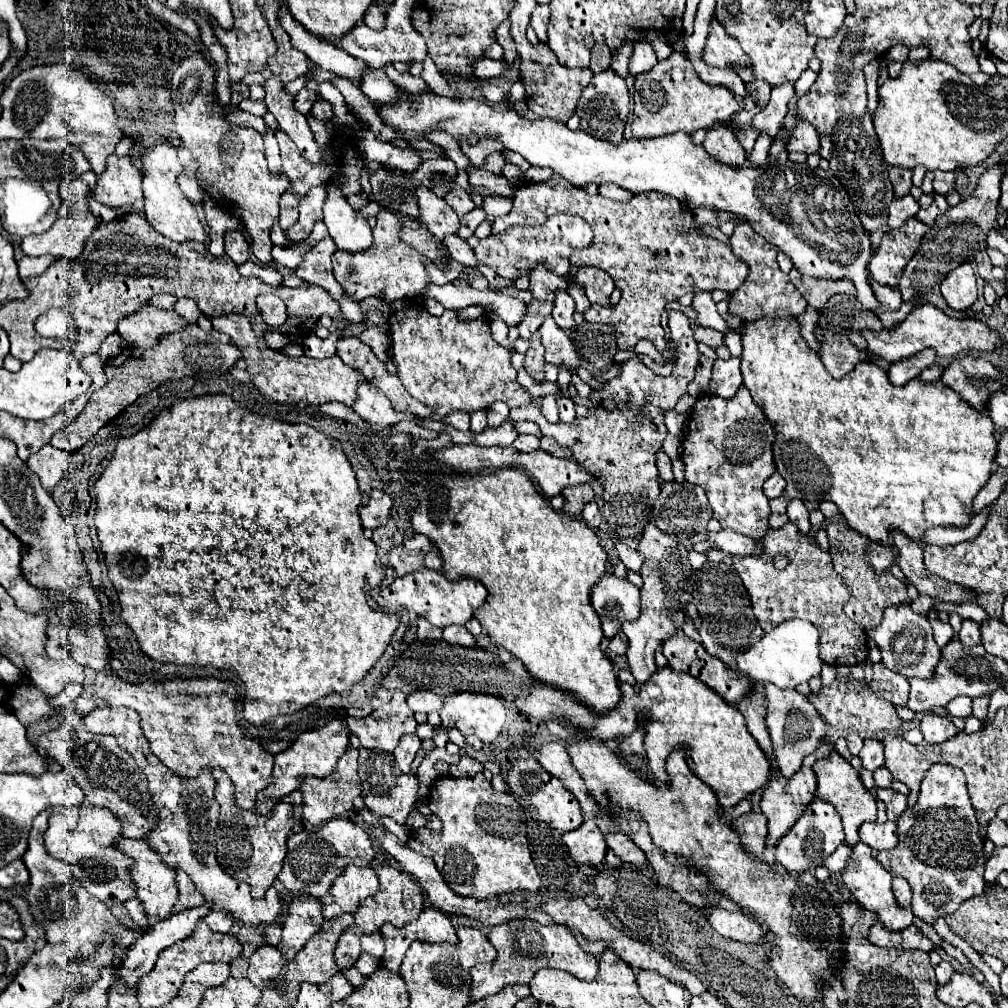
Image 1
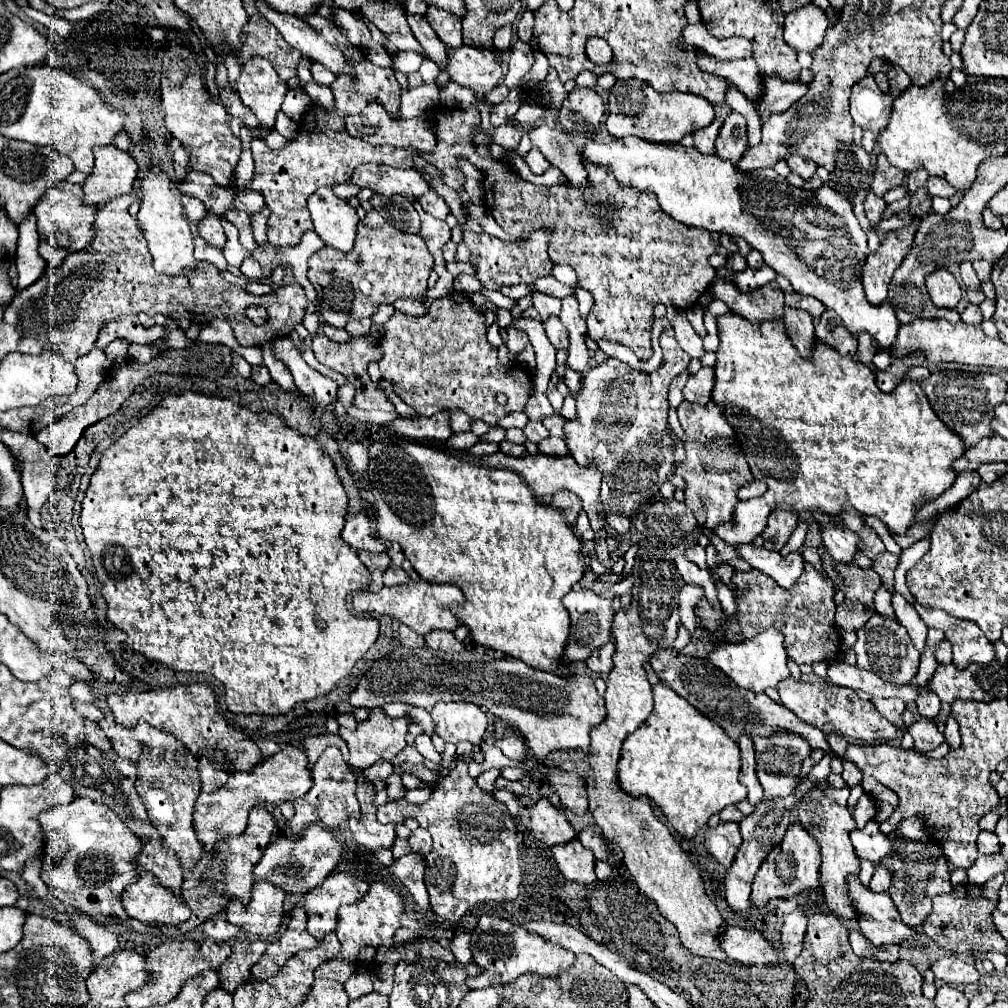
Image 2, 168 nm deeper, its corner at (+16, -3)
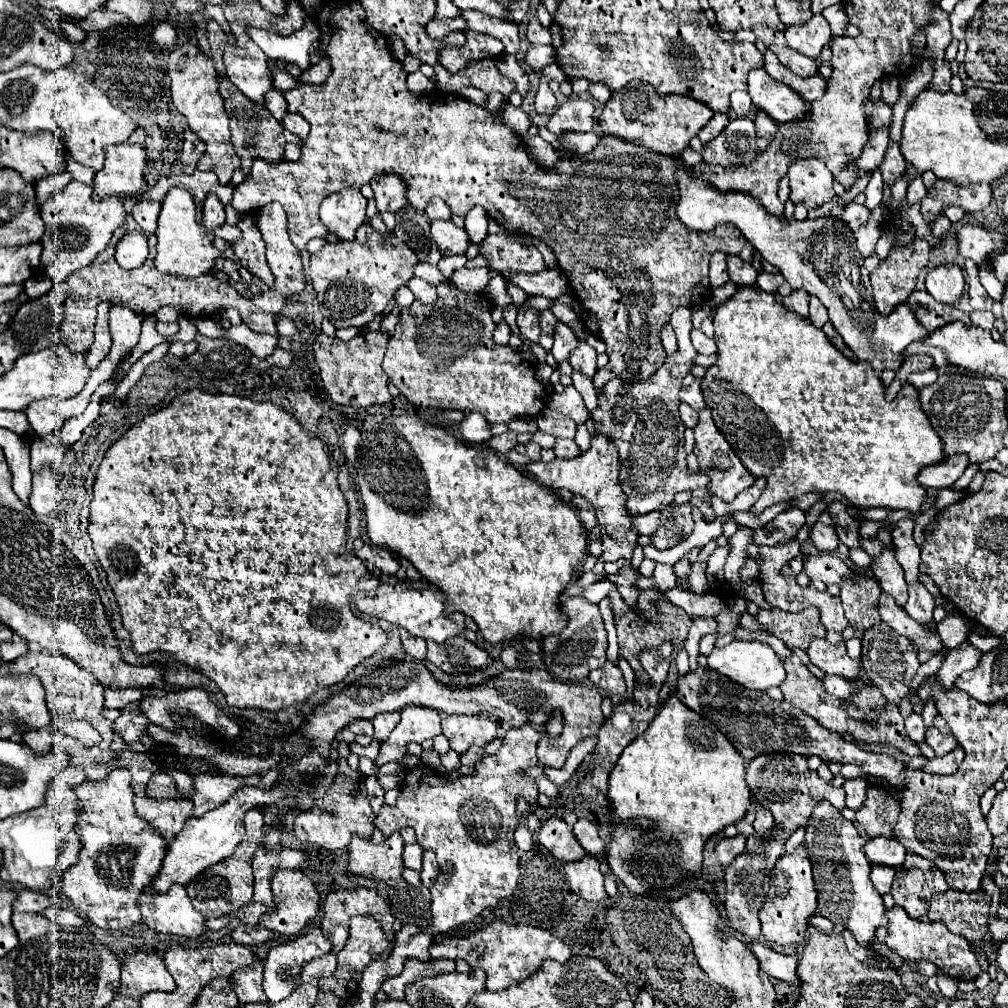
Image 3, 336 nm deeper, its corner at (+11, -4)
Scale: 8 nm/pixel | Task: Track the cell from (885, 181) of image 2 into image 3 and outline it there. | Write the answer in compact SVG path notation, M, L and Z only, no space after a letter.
M889 142L889 148L881 162L881 172L883 172L885 186L893 186L899 178L907 174L907 164L905 158L901 156L901 150L897 148L897 142Z

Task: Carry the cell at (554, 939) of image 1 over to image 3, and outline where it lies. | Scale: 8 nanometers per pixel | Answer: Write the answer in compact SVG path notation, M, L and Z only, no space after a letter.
M493 922L487 928L473 932L463 938L447 938L441 944L433 944L429 948L431 958L463 958L469 962L471 968L481 968L487 974L487 990L503 990L511 984L523 982L529 974L537 972L545 960L567 962L571 958L571 948L555 938L551 932L527 924L507 924L507 922Z

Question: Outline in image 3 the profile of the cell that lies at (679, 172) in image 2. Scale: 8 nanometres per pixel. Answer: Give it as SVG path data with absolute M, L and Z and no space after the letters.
M685 148L677 156L677 160L679 160L679 166L675 170L675 180L677 180L677 188L679 188L679 202L677 202L677 208L675 208L677 218L693 232L711 232L719 224L737 226L743 232L743 236L759 250L759 254L767 262L771 262L775 268L779 268L779 272L791 284L793 290L799 290L799 288L807 290L811 296L817 296L821 300L821 304L829 312L829 322L833 322L833 326L837 328L837 332L841 334L845 344L855 352L855 356L859 360L869 362L875 368L875 372L883 372L887 368L897 370L903 364L905 348L911 342L921 340L921 338L927 336L927 330L921 328L921 324L917 324L917 318L913 316L913 312L909 312L907 304L899 304L889 316L881 316L877 312L877 308L873 308L869 272L863 266L865 258L855 248L855 232L849 230L849 226L839 216L805 218L801 222L797 218L775 216L775 214L767 212L767 208L757 198L753 198L751 194L743 194L743 192L737 192L737 190L719 192L719 188L715 188L713 184L701 180L699 176L695 176L693 168L703 162L701 154L697 154L695 150Z

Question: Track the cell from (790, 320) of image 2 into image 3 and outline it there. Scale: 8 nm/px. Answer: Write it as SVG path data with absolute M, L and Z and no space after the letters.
M795 290L789 298L783 298L781 300L783 306L803 318L809 318L809 294L807 292L801 292L801 290Z

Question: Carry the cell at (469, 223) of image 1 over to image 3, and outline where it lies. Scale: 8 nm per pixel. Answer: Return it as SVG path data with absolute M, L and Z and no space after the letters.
M461 254L461 256L453 256L453 258L441 258L441 262L437 264L439 266L439 270L443 272L443 276L449 280L451 278L451 274L455 272L455 270L459 270L459 268L463 268L467 264L467 256L465 254Z

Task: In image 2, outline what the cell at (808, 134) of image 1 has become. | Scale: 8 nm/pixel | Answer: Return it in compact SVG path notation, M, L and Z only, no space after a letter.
M790 155L786 161L788 161L790 171L800 175L804 181L810 181L816 175L816 163L814 161L808 161L808 159L798 157L798 155Z

